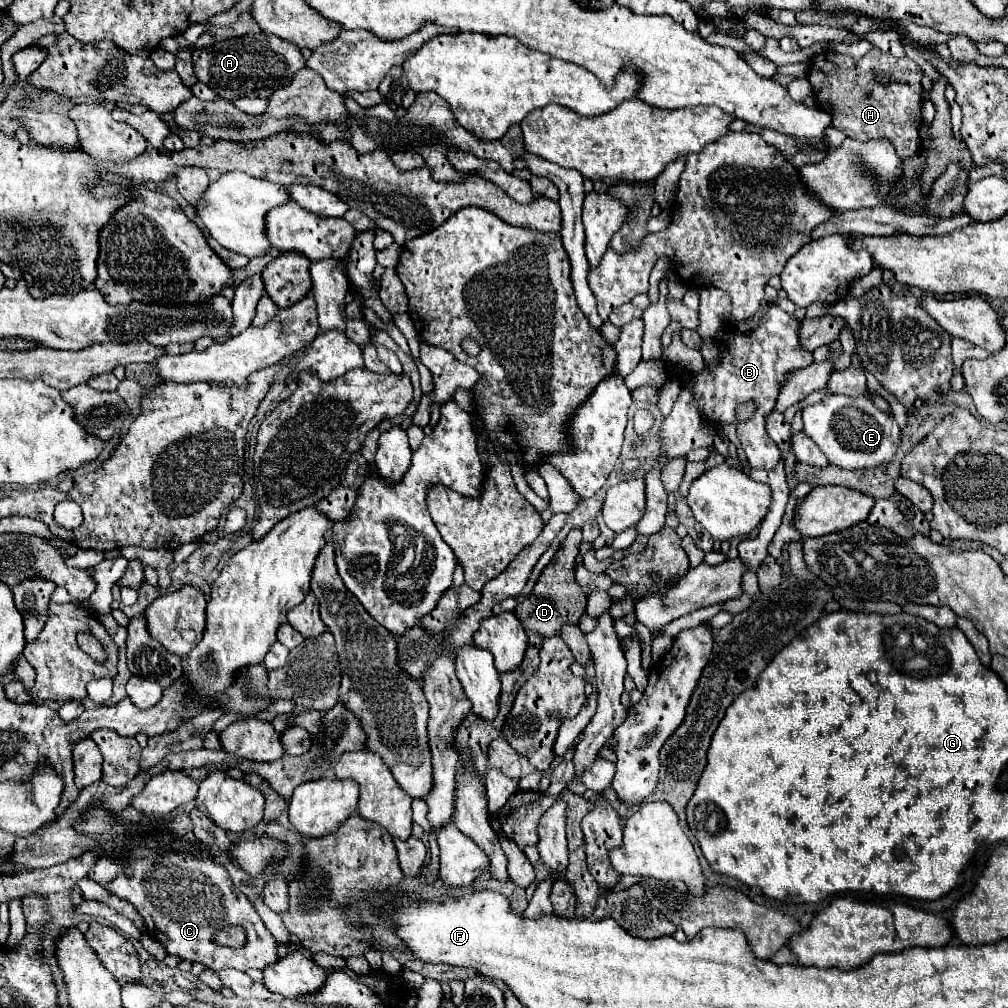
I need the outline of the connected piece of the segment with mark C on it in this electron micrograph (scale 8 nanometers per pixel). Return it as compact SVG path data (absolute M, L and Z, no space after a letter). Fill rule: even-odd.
M190 839L190 845L198 851L198 855L188 853L188 851L172 851L172 849L168 849L168 851L158 851L158 849L148 849L148 847L134 849L132 853L128 853L128 857L124 861L122 877L116 877L114 881L106 883L106 889L124 901L130 901L138 909L138 913L142 915L142 919L146 923L148 935L152 939L156 939L158 943L162 943L170 955L178 955L192 963L194 961L204 963L212 971L222 971L228 967L234 967L238 971L244 971L248 967L264 969L266 965L278 961L280 955L278 955L276 939L264 927L260 915L256 913L256 909L252 907L248 897L232 883L228 871L214 861L214 857L208 853L208 849L202 843L198 847L198 841ZM124 869L130 869L132 875L126 875ZM234 925L238 925L246 931L246 943L242 947L234 949L234 947L224 947L224 945L214 943L214 935L220 929L234 927Z

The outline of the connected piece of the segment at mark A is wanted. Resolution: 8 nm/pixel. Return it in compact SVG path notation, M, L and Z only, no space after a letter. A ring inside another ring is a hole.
M254 33L222 41L206 49L192 49L192 65L196 77L208 85L214 93L224 99L242 99L242 97L270 97L278 85L288 85L296 71L306 65L300 49L280 37Z

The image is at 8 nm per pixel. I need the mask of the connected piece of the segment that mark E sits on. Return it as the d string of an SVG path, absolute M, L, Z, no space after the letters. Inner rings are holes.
M824 395L820 403L802 409L802 423L804 433L822 449L828 463L850 471L876 469L890 463L902 439L898 423L864 397Z

